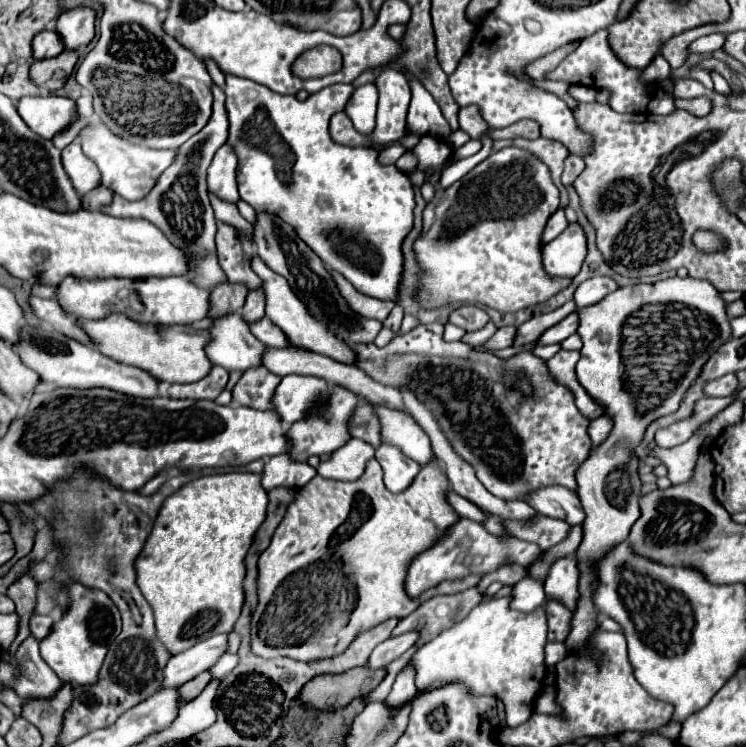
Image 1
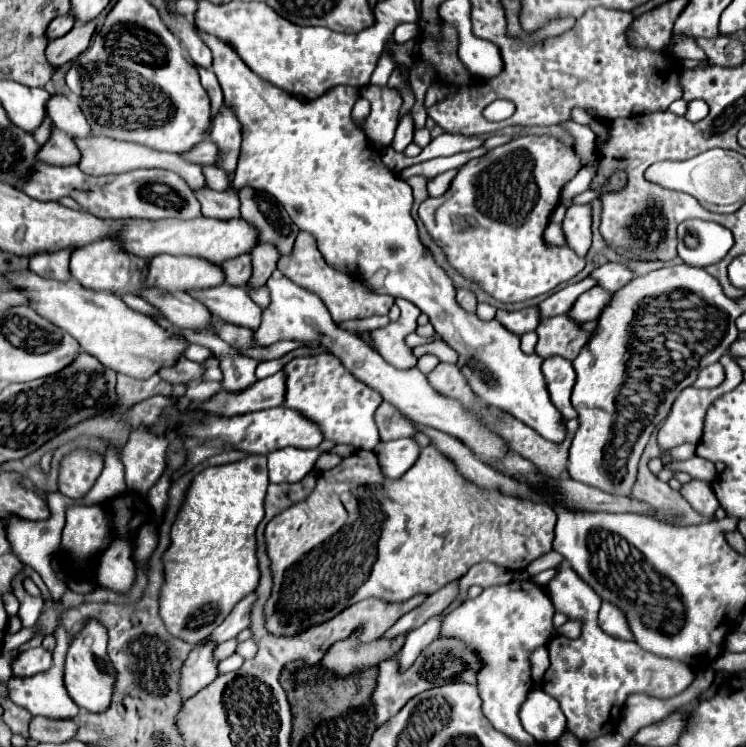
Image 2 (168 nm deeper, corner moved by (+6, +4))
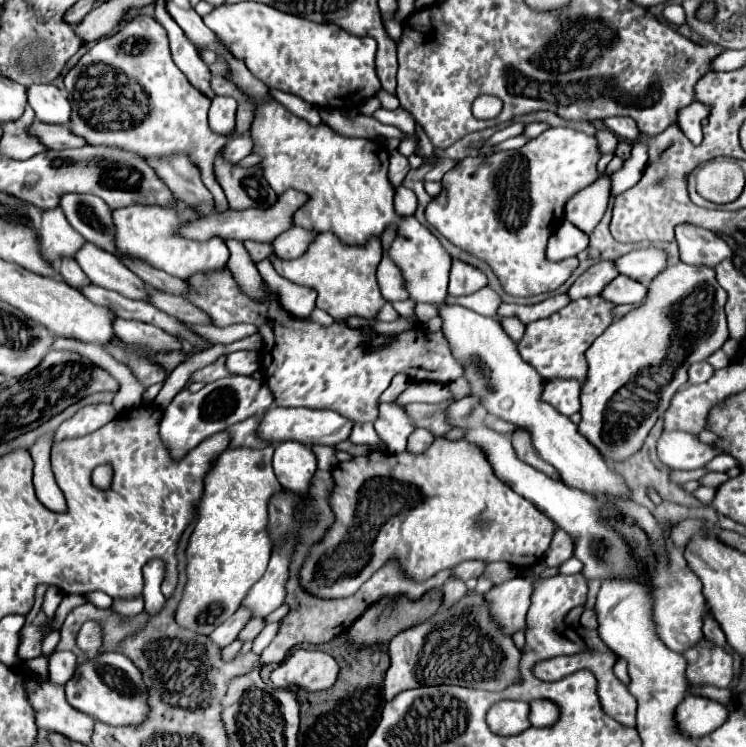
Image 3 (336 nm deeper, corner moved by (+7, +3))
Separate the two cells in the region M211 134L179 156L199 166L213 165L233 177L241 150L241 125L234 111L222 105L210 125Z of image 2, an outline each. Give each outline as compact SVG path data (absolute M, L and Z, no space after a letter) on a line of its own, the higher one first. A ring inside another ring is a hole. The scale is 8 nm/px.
M222 105L210 125L209 137L217 146L217 158L213 167L218 167L228 177L233 177L241 150L241 125L234 111Z
M205 137L198 144L192 146L179 155L183 160L199 166L213 165L217 158L217 146L210 137Z

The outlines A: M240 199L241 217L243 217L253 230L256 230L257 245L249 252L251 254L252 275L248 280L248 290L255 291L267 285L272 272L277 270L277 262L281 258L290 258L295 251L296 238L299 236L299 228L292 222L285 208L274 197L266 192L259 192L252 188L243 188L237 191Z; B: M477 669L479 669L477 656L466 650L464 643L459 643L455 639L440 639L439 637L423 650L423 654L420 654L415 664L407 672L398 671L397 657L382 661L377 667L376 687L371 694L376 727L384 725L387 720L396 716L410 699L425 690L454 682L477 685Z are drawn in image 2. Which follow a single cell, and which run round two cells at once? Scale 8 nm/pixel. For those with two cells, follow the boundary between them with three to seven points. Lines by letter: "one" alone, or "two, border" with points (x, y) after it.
A: two, border (257, 245), (269, 243), (281, 257)
B: one

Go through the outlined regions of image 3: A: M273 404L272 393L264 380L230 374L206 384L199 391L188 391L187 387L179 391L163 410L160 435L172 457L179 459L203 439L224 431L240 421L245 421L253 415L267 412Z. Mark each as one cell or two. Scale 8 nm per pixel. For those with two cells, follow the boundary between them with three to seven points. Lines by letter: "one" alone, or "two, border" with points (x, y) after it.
A: one

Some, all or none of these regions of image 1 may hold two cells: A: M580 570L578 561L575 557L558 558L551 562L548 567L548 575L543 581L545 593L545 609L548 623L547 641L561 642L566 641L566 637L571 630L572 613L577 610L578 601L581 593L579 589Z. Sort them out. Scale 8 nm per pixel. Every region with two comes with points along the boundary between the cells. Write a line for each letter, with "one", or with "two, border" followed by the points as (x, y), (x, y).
A: two, border (545, 603), (554, 599), (561, 603), (571, 614)

